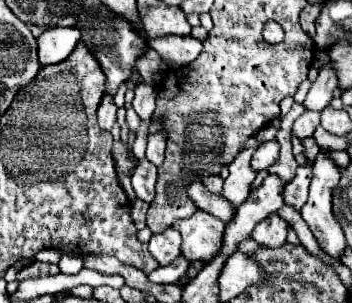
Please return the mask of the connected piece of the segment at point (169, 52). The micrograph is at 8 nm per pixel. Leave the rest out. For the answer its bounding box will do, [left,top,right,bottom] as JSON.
[148,36,202,68]

